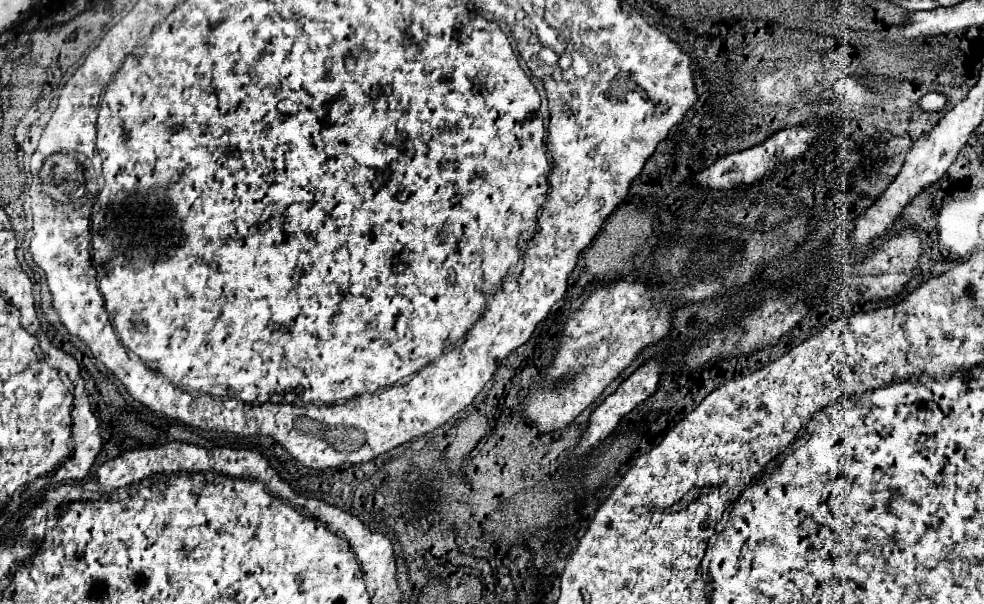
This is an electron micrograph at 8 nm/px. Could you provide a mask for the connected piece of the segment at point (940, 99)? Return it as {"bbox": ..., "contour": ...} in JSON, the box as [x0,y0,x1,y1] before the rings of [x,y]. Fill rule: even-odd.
{"bbox":[918,92,948,112],"contour":[[[928,92],[924,94],[920,100],[918,100],[918,108],[922,112],[940,112],[948,102],[948,96],[946,94],[940,94],[940,92]]]}

